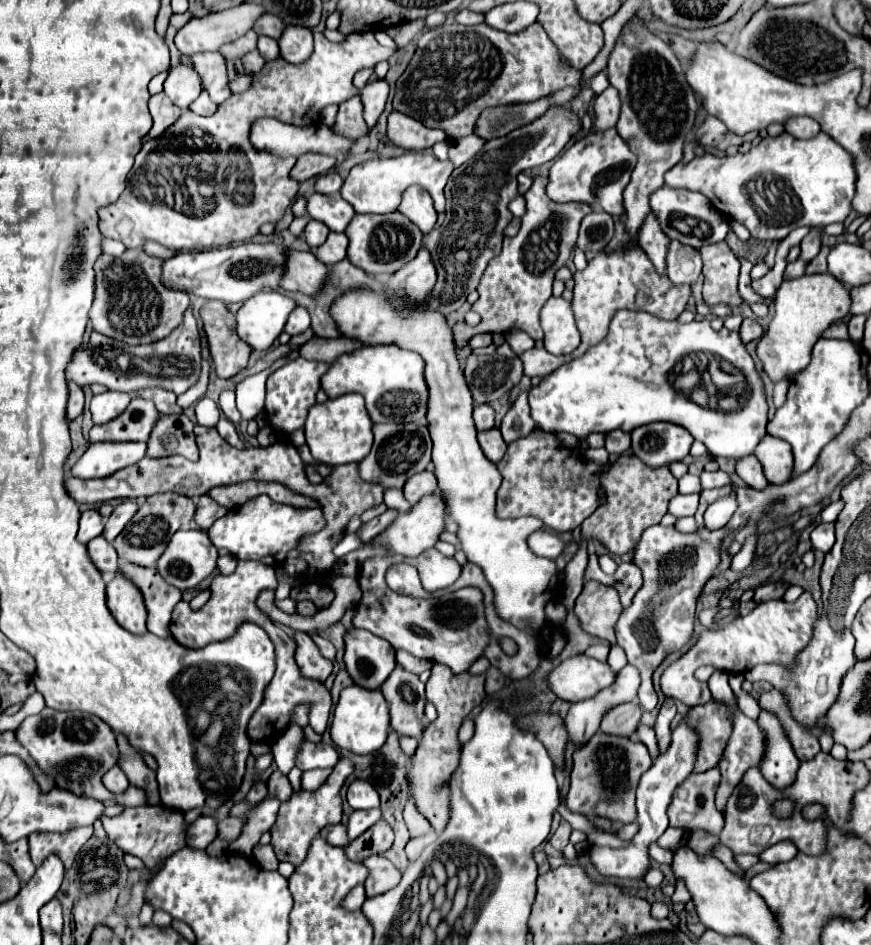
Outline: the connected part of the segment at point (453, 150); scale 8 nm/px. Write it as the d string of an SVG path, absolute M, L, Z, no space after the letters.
M470 135L466 139L458 139L458 141L450 141L450 161L454 163L454 167L460 167L462 163L466 163L468 159L472 159L472 155L476 155L476 151L480 151L480 147L486 143L482 137L478 135Z

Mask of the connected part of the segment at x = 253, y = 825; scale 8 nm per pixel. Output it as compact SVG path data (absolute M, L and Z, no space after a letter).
M266 797L256 807L246 805L246 801L234 805L229 815L240 815L244 819L244 831L234 839L228 847L228 851L238 851L242 855L252 855L252 847L260 841L262 833L268 831L268 827L274 825L276 811L280 807L280 801L274 797Z

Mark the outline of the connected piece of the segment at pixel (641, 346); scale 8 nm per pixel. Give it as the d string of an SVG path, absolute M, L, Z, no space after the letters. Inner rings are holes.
M616 311L608 327L606 339L596 347L590 347L582 357L564 363L542 379L540 385L528 393L532 419L546 431L566 431L578 439L590 433L608 433L614 429L632 431L652 421L668 421L682 425L690 435L702 441L712 457L740 459L754 453L760 439L766 435L768 403L764 383L754 367L752 357L742 345L738 333L722 327L714 331L710 319L678 323L656 319L646 311ZM695 352L712 352L720 359L730 361L734 367L744 371L751 394L742 411L729 412L699 406L668 383L668 371L682 357Z

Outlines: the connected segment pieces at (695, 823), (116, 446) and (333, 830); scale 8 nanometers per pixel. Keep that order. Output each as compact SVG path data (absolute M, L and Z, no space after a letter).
M710 769L704 773L694 773L680 787L676 787L672 801L668 805L670 825L682 829L704 829L720 835L724 827L724 817L714 805L714 793L720 783L720 771Z
M90 443L86 453L70 469L74 477L108 477L146 455L146 443Z
M328 825L320 831L320 837L326 839L330 845L336 847L346 847L348 845L348 833L346 833L346 825Z

